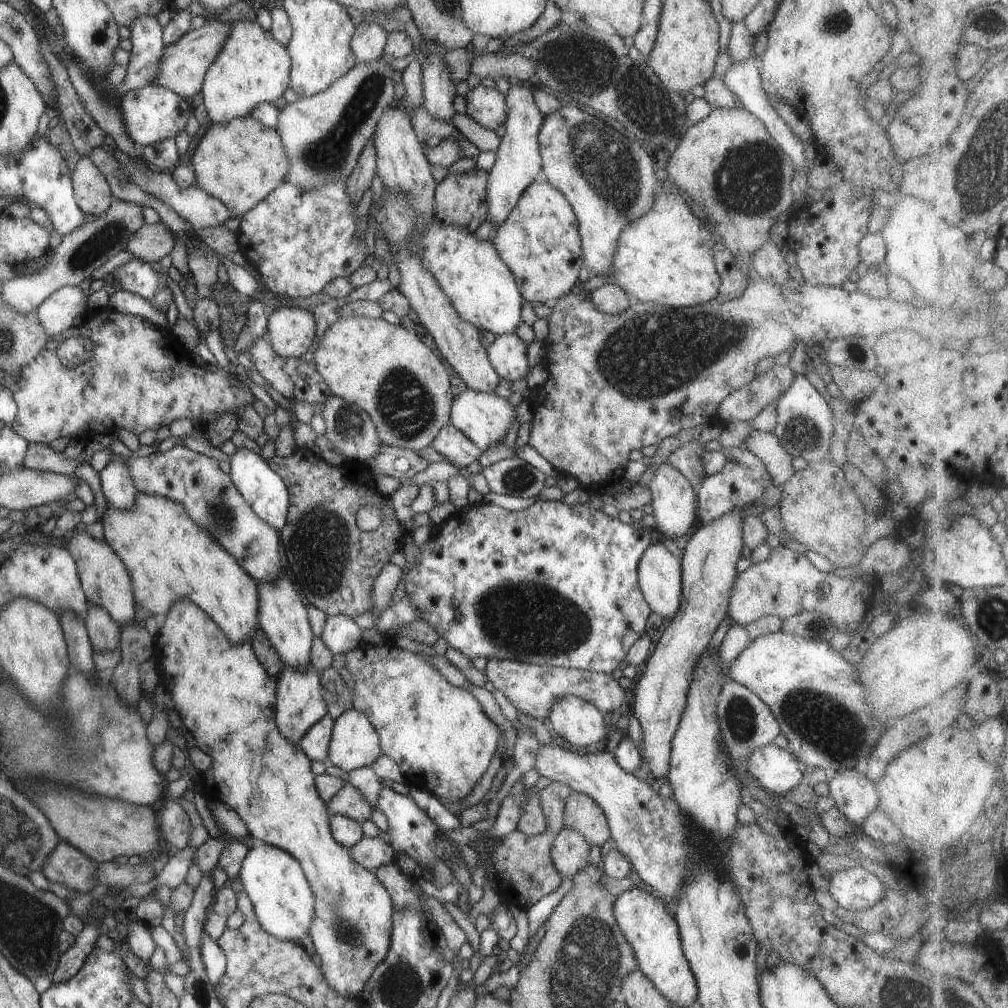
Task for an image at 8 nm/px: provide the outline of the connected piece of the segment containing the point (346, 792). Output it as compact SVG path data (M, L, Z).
M345 783L344 788L332 800L329 800L326 806L328 806L330 815L344 814L360 823L370 820L375 809L368 804L368 800L352 784L348 783Z

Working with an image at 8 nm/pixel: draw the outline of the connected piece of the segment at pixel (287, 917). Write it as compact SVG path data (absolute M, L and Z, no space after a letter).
M261 842L249 849L237 877L248 894L260 926L278 940L301 942L314 921L314 892L300 862L286 850Z

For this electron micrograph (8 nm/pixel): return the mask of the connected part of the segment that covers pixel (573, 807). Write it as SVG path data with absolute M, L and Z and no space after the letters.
M571 791L564 811L564 828L580 832L588 846L601 848L611 837L602 808L586 794Z

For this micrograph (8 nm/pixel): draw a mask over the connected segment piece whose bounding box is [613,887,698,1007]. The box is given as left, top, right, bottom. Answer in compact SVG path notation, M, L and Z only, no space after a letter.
M638 887L632 888L617 896L613 911L619 929L633 948L638 968L670 1002L690 1007L697 999L696 977L684 956L679 926L662 899Z

